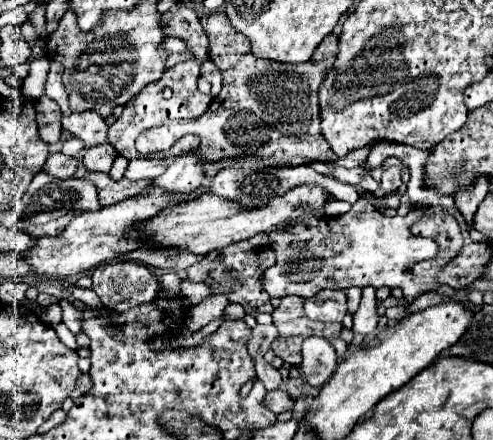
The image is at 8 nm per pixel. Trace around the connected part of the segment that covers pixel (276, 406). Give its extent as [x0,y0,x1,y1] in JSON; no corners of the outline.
[265,389,293,413]

